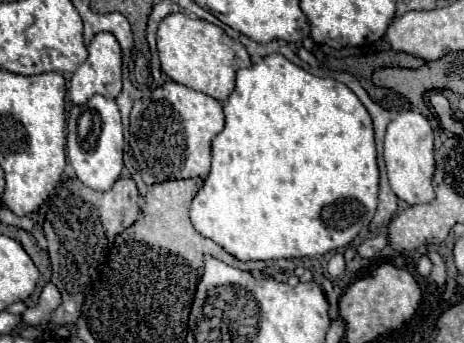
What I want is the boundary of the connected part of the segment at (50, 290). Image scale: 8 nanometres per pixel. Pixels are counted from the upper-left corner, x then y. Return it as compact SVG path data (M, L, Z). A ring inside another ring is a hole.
M47 283L35 303L21 315L21 323L31 326L47 325L51 321L51 313L61 303L61 295L53 283Z

